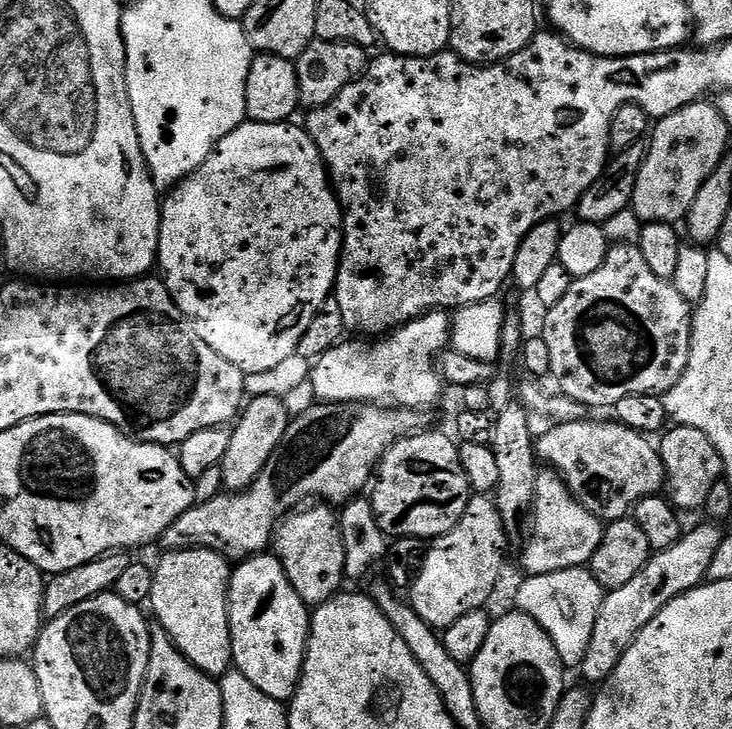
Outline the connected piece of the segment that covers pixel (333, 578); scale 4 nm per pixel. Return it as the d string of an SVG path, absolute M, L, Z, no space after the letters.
M308 506L285 516L274 529L274 555L280 560L290 586L294 586L306 605L324 604L345 587L346 550L342 550L338 516L331 507Z

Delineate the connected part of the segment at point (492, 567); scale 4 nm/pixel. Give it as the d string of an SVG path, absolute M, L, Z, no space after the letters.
M476 494L468 501L462 518L429 547L426 566L411 584L410 603L431 628L443 630L458 622L462 614L481 611L492 596L504 572L504 551L509 551L508 535L495 499Z

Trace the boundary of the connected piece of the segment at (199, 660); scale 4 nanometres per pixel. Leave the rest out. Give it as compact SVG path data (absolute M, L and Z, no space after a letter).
M183 548L181 552L171 550L163 553L160 565L155 565L154 590L150 601L151 615L157 616L159 627L168 631L168 636L176 644L176 649L198 670L213 678L227 674L233 667L232 639L228 621L228 587L232 581L233 565L221 552L209 548Z

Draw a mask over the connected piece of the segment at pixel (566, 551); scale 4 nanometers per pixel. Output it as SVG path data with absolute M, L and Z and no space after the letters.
M540 470L536 473L536 510L532 513L532 527L528 533L528 539L524 541L520 564L525 568L528 576L538 574L554 574L558 570L570 570L591 565L594 558L594 550L604 537L605 525L586 506L582 506L572 492L564 484L563 478L551 470Z

